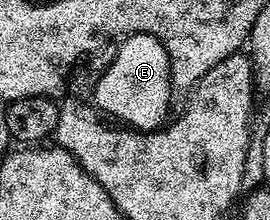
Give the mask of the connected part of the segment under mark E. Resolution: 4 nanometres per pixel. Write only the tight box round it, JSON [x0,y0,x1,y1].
[93,33,174,132]

